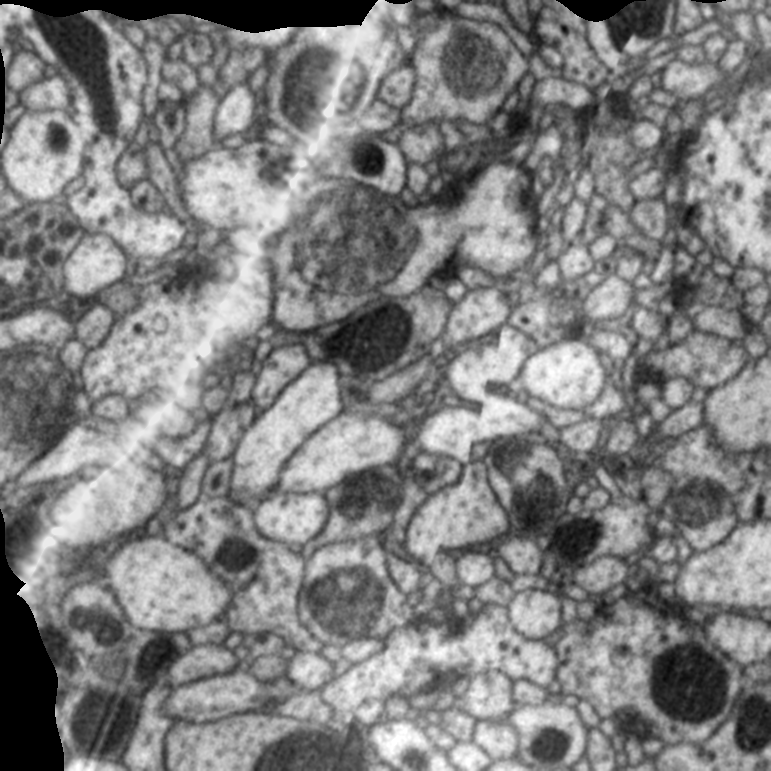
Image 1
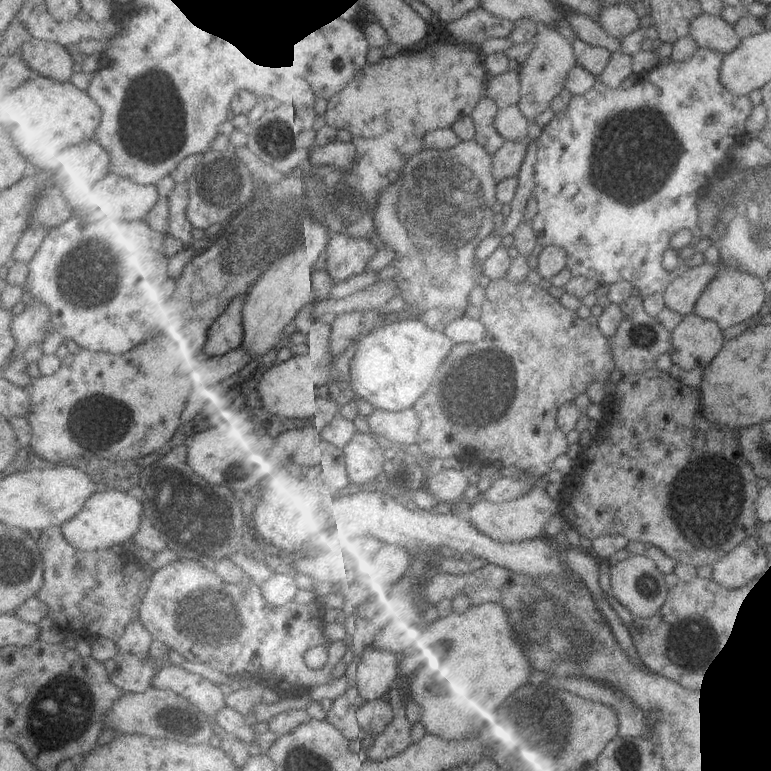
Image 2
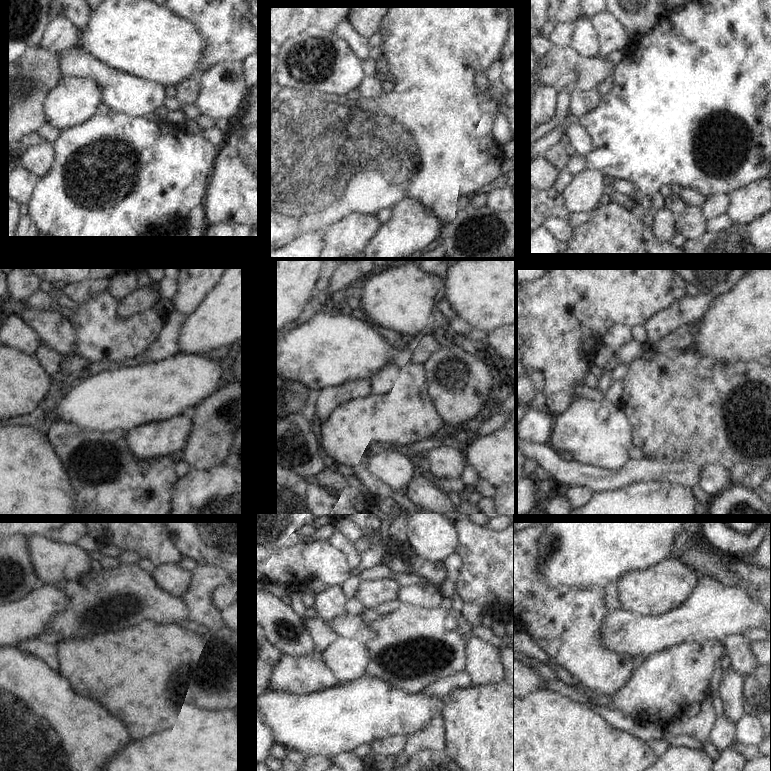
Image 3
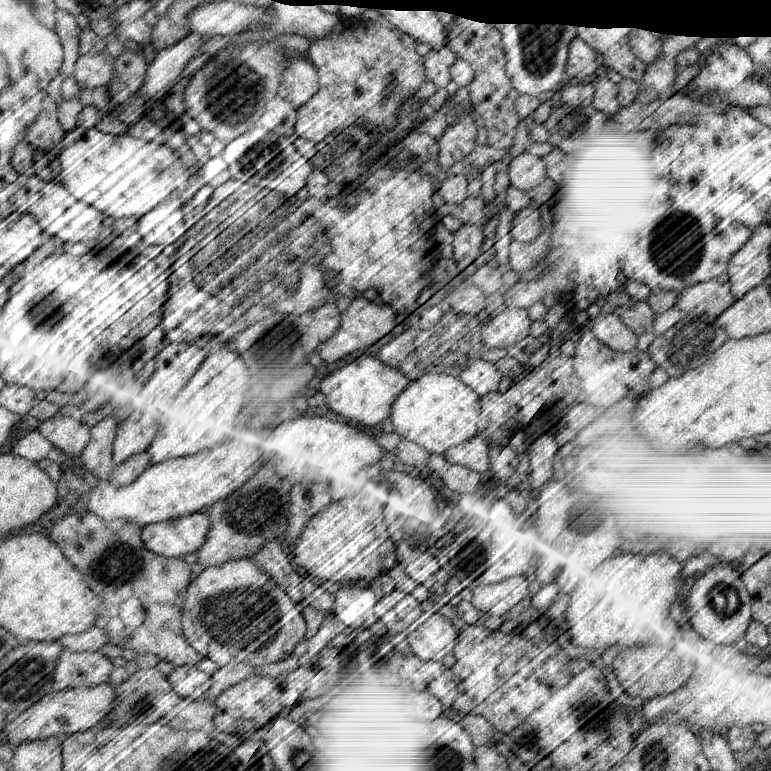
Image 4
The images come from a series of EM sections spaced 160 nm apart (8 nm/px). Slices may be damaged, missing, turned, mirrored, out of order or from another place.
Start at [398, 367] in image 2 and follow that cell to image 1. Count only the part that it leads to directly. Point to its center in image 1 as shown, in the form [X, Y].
[568, 375]

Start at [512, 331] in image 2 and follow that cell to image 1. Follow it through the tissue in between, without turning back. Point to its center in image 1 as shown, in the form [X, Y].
[707, 361]

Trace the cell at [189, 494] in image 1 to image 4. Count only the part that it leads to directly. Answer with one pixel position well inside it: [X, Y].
[99, 457]

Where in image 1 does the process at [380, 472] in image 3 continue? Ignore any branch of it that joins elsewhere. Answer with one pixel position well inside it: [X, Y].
[473, 569]

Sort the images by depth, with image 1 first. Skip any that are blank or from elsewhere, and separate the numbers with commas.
1, 4, 3, 2

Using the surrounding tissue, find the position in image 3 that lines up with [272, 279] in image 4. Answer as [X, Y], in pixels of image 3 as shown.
[326, 185]

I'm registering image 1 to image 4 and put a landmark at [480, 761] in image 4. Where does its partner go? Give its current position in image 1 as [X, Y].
[580, 741]

